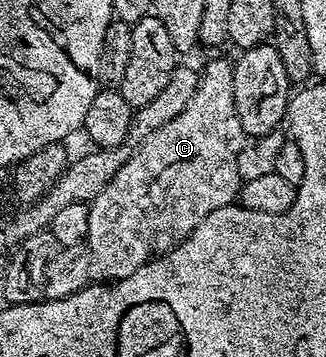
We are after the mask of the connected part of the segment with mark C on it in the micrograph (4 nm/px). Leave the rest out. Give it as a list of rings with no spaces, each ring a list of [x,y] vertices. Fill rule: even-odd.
[[[215,61],[207,70],[202,70],[199,86],[182,111],[169,119],[165,127],[153,131],[144,141],[138,142],[134,146],[135,150],[132,148],[128,152],[123,166],[87,205],[85,258],[87,276],[92,282],[114,283],[133,275],[137,267],[152,257],[167,253],[174,245],[181,244],[197,227],[197,223],[205,219],[205,215],[213,215],[213,211],[236,200],[237,181],[229,160],[231,129],[233,133],[231,65]]]

